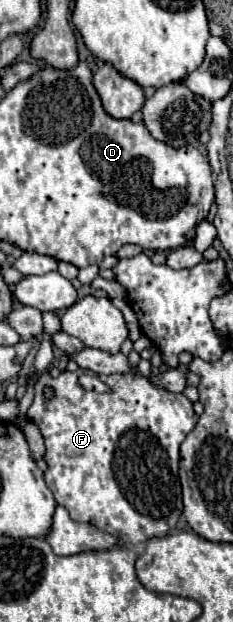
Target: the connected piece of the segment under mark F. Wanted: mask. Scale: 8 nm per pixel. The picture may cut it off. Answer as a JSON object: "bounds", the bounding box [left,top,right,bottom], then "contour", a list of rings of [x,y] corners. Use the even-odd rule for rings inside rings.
{"bounds":[27,368,197,544],"contour":[[[81,368],[75,372],[65,370],[59,378],[51,378],[49,372],[39,374],[35,398],[27,412],[27,418],[39,426],[45,438],[45,460],[49,464],[45,482],[53,490],[55,502],[65,506],[71,518],[91,522],[127,544],[141,544],[147,538],[169,534],[183,510],[179,446],[197,424],[193,404],[183,394],[159,390],[147,378],[133,374],[101,374],[99,378],[109,386],[109,392],[87,392],[77,384],[79,374],[83,374]],[[41,382],[51,382],[55,388],[55,396],[49,402],[41,400]]]}

